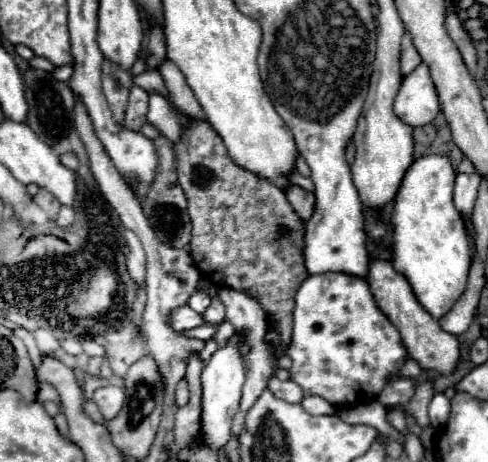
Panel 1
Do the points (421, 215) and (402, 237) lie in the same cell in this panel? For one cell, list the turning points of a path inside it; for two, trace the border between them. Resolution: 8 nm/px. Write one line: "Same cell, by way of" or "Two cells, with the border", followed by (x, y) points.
Same cell, by way of (404, 217)

